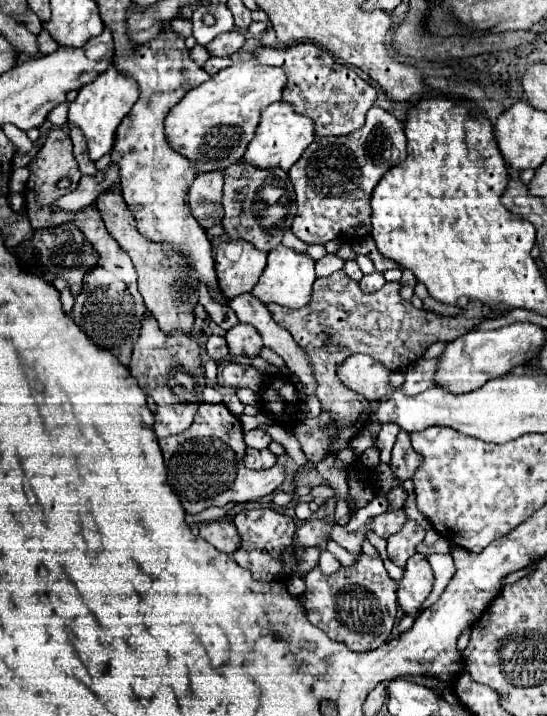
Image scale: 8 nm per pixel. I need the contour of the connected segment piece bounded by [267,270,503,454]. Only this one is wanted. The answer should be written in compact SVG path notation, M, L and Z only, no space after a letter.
M341 270L327 278L317 278L309 304L299 310L283 308L277 304L267 306L273 320L289 330L293 340L311 358L317 378L317 398L323 410L331 410L333 422L337 426L337 440L331 454L347 448L349 440L366 427L373 412L371 404L363 396L347 390L345 384L337 378L335 370L349 354L365 352L373 358L385 358L385 368L403 370L419 360L433 342L453 342L455 338L475 330L481 322L503 316L499 312L491 312L477 300L471 300L457 316L439 316L435 312L415 310L409 300L401 298L399 288L399 282L387 282L381 290L365 294L361 292L359 284Z

